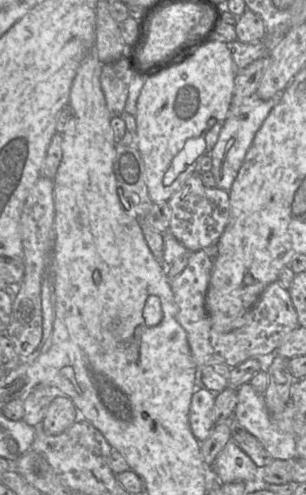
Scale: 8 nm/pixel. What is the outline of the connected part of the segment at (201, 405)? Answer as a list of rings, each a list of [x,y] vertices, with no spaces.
[[[203,386],[196,389],[192,395],[189,424],[193,435],[199,442],[206,440],[215,426],[211,420],[211,411],[216,395]]]

